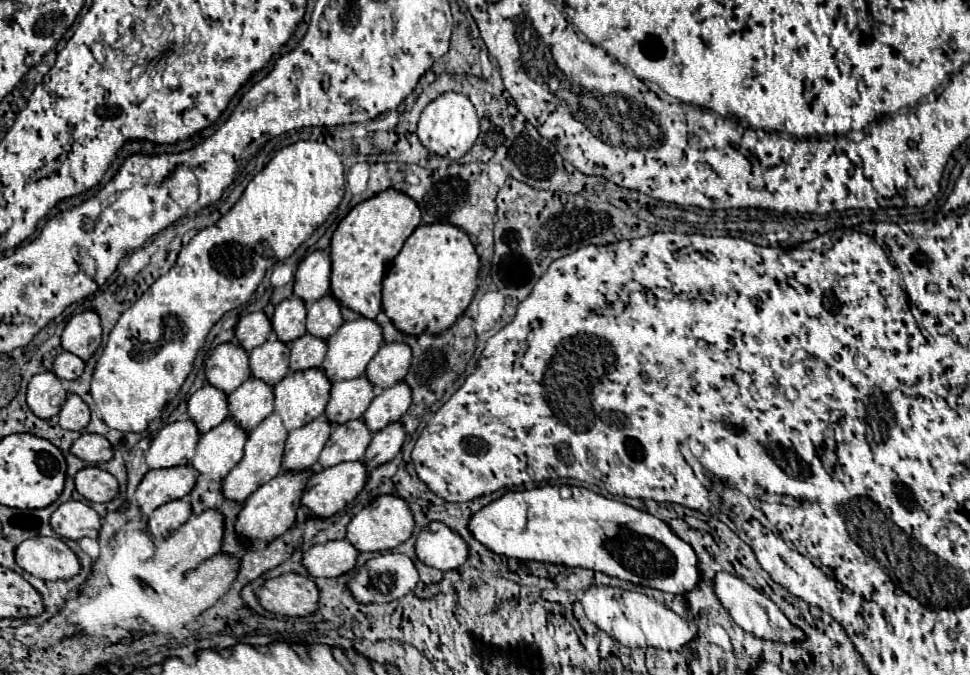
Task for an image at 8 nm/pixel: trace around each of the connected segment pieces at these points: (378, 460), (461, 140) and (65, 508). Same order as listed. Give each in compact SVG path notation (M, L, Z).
M398 421L376 431L372 441L370 441L370 447L366 451L364 463L368 467L376 467L376 465L382 465L382 463L394 459L400 453L404 437L406 437L404 425L398 423Z
M456 91L440 93L434 101L430 101L418 121L418 139L426 149L430 149L436 155L448 157L448 159L460 159L478 139L480 133L480 119L476 115L476 109L472 101Z
M68 501L52 513L52 529L66 539L92 537L98 539L100 533L100 515L82 501Z

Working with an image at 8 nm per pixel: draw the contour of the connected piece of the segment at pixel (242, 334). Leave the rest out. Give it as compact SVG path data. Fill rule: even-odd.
M254 311L254 313L244 315L238 321L236 337L238 337L238 343L246 351L252 351L254 347L258 347L264 341L272 339L274 337L274 329L272 329L272 323L270 323L270 319L266 317L264 311Z

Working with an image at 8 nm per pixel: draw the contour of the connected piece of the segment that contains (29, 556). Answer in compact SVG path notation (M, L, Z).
M32 537L16 549L16 563L38 579L72 579L80 571L78 555L60 537Z

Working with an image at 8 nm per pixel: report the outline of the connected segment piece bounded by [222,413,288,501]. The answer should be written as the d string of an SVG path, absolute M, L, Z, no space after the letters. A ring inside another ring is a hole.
M278 413L268 415L256 429L248 433L248 441L244 447L242 461L224 477L222 493L232 501L244 501L250 493L254 493L268 477L276 477L276 473L282 471L282 455L284 455L284 441L288 437L288 431L282 425L282 419Z

